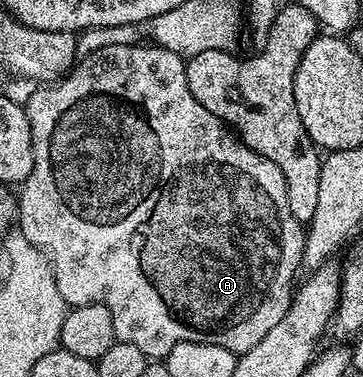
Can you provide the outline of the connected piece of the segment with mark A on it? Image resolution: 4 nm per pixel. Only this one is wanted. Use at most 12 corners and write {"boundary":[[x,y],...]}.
{"boundary":[[166,46],[37,88],[19,233],[117,341],[238,356],[306,227]]}

